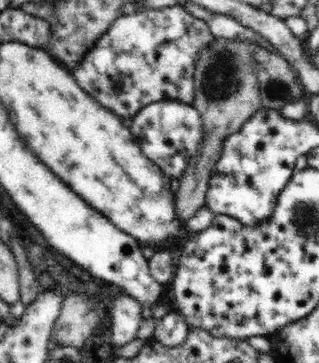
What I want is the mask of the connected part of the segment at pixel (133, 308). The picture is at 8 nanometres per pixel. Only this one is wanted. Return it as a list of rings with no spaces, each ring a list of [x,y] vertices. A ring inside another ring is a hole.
[[[125,294],[117,295],[113,300],[107,299],[104,303],[111,318],[111,347],[129,344],[137,336],[143,322],[143,305]]]

